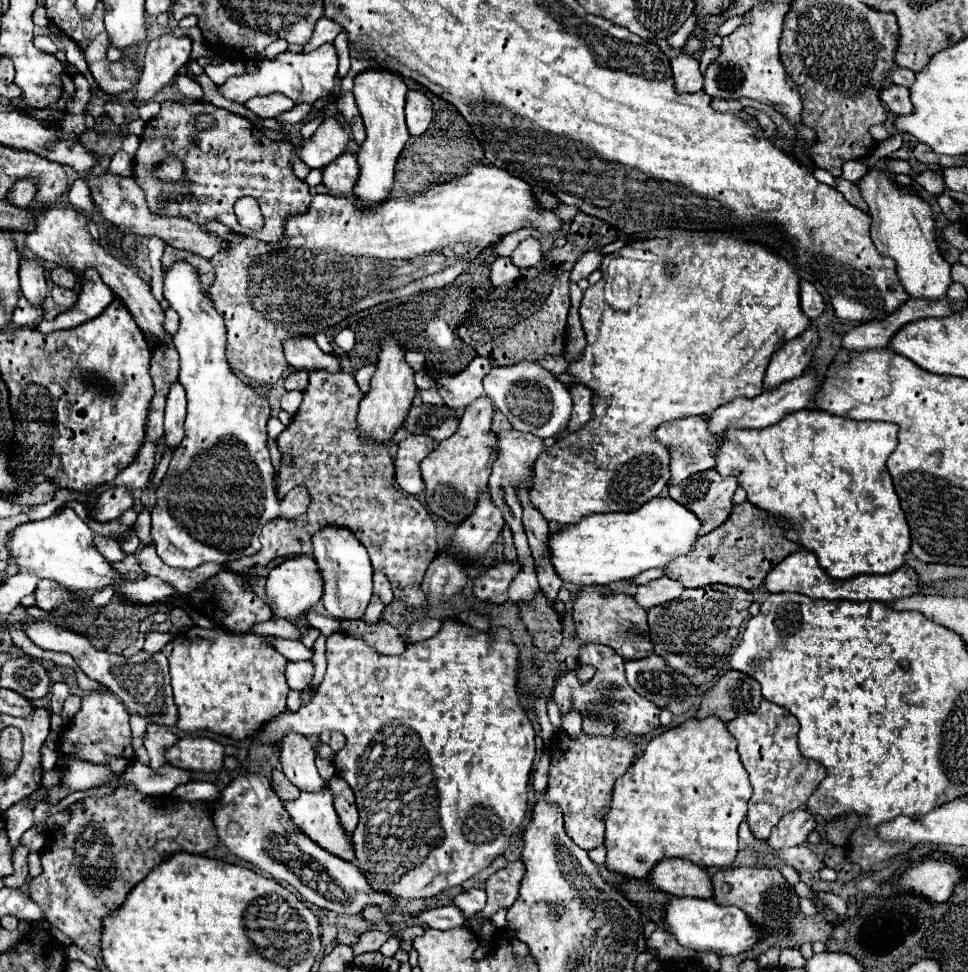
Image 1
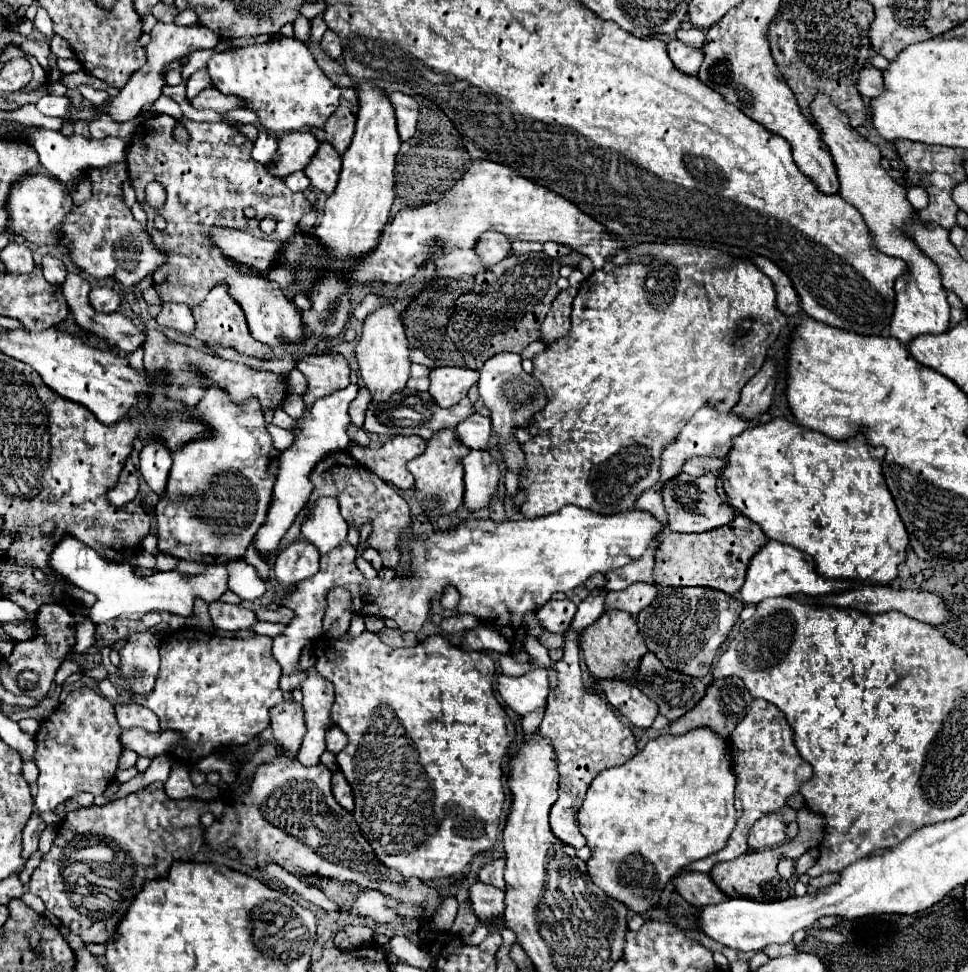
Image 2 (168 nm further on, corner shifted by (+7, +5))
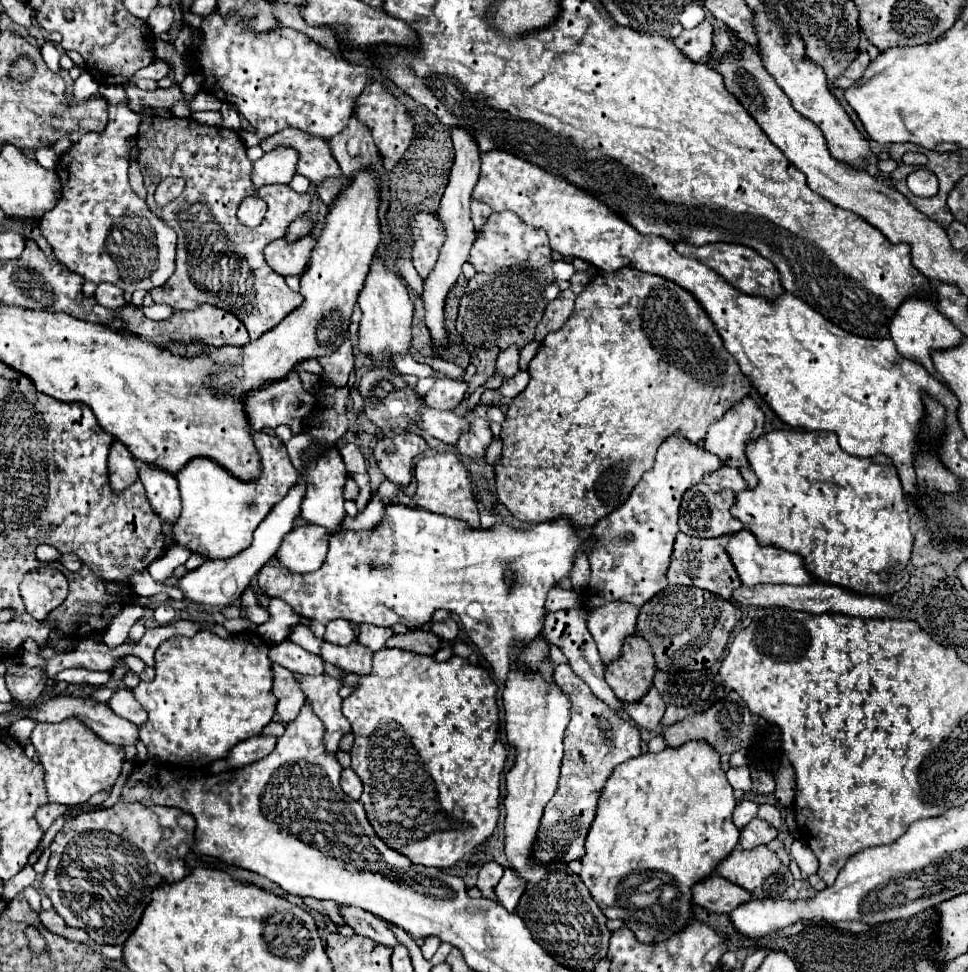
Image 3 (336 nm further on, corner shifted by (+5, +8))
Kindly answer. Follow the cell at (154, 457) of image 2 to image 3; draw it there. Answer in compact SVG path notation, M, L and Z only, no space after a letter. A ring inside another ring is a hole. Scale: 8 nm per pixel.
M142 464L140 480L154 512L160 514L164 522L172 522L180 516L180 494L174 474L168 474L164 468L150 468L148 464Z

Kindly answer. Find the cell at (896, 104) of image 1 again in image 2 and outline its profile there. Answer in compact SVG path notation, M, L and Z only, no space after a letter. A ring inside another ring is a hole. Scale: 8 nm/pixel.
M862 67L856 89L860 91L862 97L872 99L872 97L880 95L880 91L884 91L884 85L882 83L884 83L882 71L878 71L876 67Z

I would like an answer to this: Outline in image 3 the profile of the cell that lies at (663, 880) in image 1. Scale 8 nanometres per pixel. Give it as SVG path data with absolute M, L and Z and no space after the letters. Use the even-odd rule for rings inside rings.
M710 874L704 880L700 880L698 884L694 884L692 898L698 906L702 906L710 912L718 912L718 914L726 914L732 908L736 908L738 904L752 900L750 892L720 878L718 874Z

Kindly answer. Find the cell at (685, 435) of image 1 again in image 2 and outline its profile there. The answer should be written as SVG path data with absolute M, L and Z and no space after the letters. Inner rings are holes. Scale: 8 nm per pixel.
M690 459L690 461L684 465L684 471L686 471L688 475L704 475L704 473L708 473L708 471L718 473L718 471L722 471L724 467L726 467L726 463L720 461L720 459Z

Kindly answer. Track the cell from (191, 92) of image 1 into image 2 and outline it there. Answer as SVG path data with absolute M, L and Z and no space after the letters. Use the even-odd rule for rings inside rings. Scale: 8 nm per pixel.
M200 69L200 71L196 71L190 79L188 79L188 83L186 83L186 95L188 97L196 97L204 87L208 87L210 85L210 79L208 79L208 69Z

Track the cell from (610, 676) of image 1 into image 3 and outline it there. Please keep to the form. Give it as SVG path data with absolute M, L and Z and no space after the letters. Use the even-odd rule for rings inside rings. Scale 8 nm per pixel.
M650 688L650 692L646 692L646 696L638 700L638 704L622 702L622 710L636 722L636 726L646 730L654 730L660 724L664 708L666 706L654 688Z

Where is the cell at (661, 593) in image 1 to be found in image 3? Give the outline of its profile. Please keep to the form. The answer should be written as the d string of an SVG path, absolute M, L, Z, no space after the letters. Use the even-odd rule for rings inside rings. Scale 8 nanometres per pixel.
M610 602L602 608L588 610L588 630L600 650L600 658L604 664L612 662L620 656L620 648L626 636L636 630L640 606Z

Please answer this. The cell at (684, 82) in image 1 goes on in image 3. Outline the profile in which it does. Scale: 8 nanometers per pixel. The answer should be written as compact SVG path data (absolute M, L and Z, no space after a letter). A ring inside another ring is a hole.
M704 20L700 26L692 28L692 30L684 30L680 36L676 36L672 42L674 46L692 62L700 62L704 56L710 54L712 50L712 34L714 28L708 20Z

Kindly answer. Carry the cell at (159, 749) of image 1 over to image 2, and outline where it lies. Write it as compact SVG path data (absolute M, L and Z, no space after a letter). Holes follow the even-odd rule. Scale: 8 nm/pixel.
M116 703L114 711L122 729L142 727L146 731L158 731L158 717L146 707L140 707L136 703Z

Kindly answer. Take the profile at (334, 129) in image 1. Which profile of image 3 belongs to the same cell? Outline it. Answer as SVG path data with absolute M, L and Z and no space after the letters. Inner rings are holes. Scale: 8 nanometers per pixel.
M274 148L256 160L252 182L256 188L266 184L290 184L296 174L298 154L294 148Z

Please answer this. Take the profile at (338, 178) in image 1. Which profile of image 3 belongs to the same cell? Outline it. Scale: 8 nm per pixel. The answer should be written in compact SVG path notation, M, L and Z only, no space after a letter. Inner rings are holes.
M284 128L282 132L264 138L260 146L264 152L278 146L296 148L300 152L296 172L306 176L314 184L320 184L332 176L340 178L340 168L326 146L326 140L318 136L306 136L306 132L298 132L298 128Z

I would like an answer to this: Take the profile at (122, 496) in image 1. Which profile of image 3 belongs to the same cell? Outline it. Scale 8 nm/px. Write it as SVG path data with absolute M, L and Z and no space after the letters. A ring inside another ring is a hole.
M114 440L110 448L108 468L110 468L110 486L116 494L124 492L130 484L138 480L136 460L134 456L130 456L130 450L120 440Z

